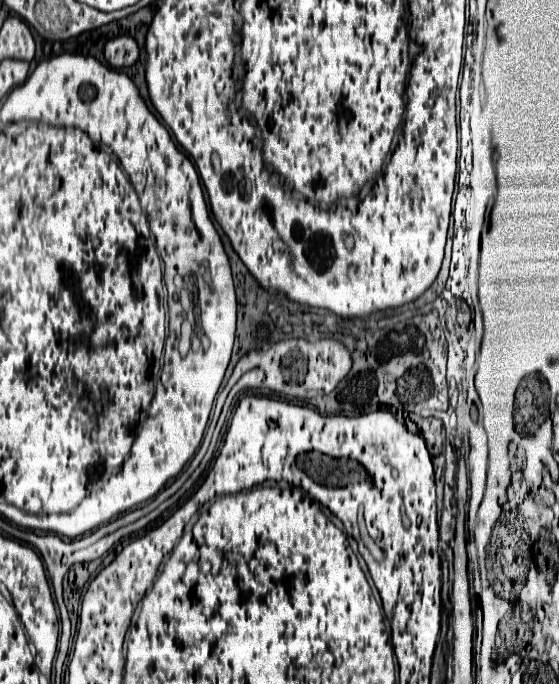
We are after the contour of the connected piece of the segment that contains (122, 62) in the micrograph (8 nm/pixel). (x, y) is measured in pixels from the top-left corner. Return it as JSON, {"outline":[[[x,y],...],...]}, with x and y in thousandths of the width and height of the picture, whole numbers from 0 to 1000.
{"outline":[[[208,53],[190,61],[186,85],[204,99],[236,96],[247,88],[247,64],[233,53]]]}

